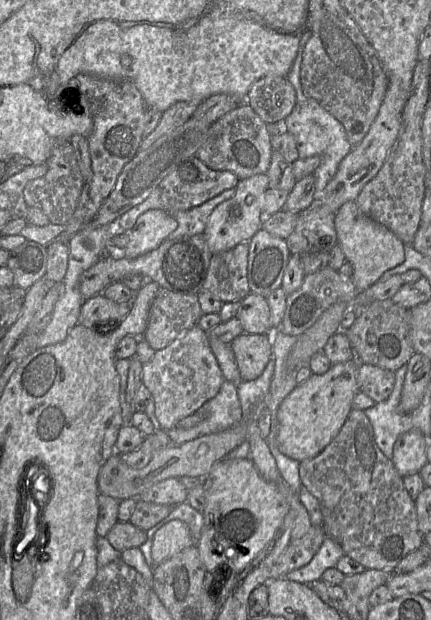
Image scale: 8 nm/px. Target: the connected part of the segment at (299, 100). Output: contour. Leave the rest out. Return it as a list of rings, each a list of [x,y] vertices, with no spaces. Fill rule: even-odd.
[[[309,30],[305,31],[300,39],[297,56],[294,60],[291,70],[286,78],[293,86],[296,93],[296,104],[292,112],[284,119],[287,131],[291,133],[297,144],[299,159],[305,159],[311,156],[319,156],[320,165],[312,173],[315,178],[315,200],[325,190],[329,181],[337,172],[342,159],[349,154],[353,146],[347,139],[343,125],[330,113],[324,110],[314,99],[305,95],[300,82],[300,69],[302,63],[302,51],[306,41],[310,36]]]

